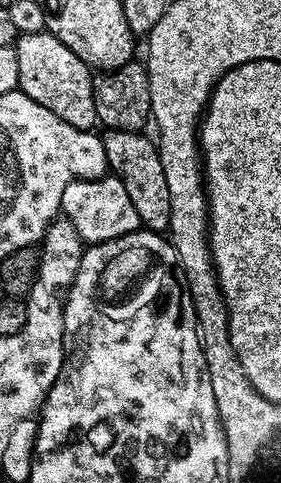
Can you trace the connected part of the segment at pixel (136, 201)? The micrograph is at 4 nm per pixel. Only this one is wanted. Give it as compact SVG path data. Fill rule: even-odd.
M106 130L103 135L109 171L123 181L127 197L139 213L142 228L158 233L168 232L171 221L171 193L167 189L167 177L163 173L163 161L157 152L157 144L141 131Z

